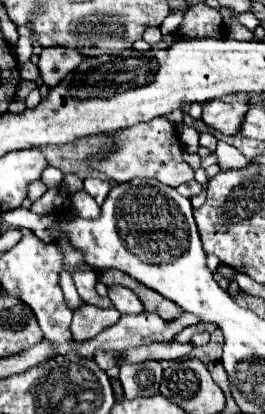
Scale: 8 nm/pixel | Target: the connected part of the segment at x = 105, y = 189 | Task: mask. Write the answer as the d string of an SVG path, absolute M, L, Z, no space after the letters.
M87 178L85 180L85 190L97 200L97 204L103 204L103 200L107 198L111 184L107 180L99 180L99 178Z

